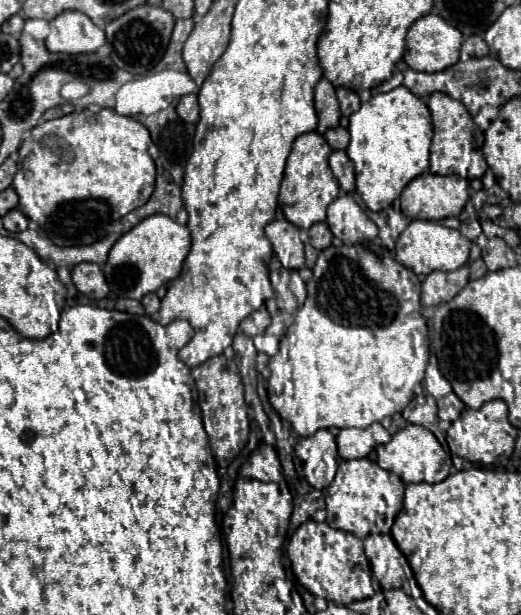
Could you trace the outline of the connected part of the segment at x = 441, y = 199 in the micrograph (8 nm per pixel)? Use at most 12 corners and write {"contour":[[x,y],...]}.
{"contour":[[423,173],[401,193],[409,219],[459,217],[469,181]]}

